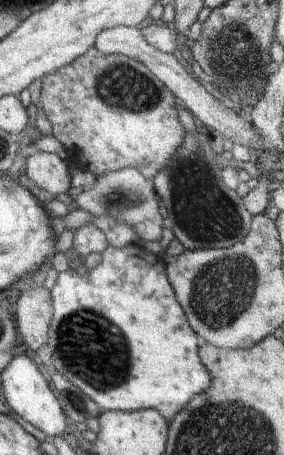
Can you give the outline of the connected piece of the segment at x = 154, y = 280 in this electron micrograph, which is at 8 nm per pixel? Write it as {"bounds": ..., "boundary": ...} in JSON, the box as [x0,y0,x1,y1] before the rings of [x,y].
{"bounds":[46,243,211,421],"boundary":[[[136,243],[125,248],[108,245],[101,262],[84,276],[59,272],[50,296],[52,318],[46,343],[51,351],[50,369],[68,379],[103,411],[157,410],[171,421],[193,395],[209,387],[211,377],[197,355],[197,335],[175,297],[161,256]]]}

